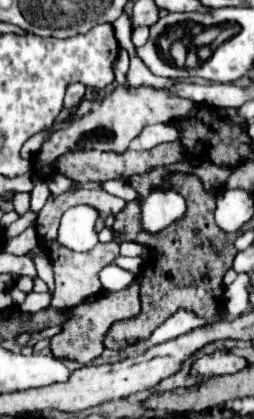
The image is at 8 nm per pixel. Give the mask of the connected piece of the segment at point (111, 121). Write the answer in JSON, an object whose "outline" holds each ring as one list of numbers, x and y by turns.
{"outline":[[118,86,108,94,106,98,100,100,96,108,92,108,84,118,52,132,48,140,40,146,38,156,34,158,34,170,40,176,48,176,52,172,52,164,68,152,78,152,78,150,102,150,102,152,126,152,130,142,140,134,140,130,148,124,158,124,158,122,172,122,174,118,186,116,192,110,194,102,170,96,166,90,158,88,136,88,130,90,126,86]]}

